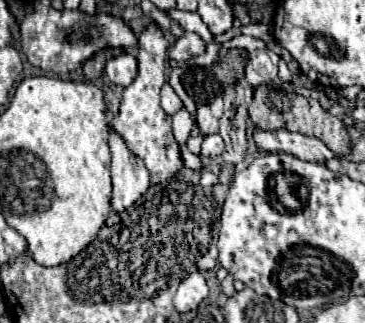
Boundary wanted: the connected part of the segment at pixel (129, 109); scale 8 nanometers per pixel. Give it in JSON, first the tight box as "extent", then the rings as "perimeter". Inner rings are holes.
{"extent":[111,24,183,184],"perimeter":[[[149,24],[139,34],[139,50],[135,54],[139,60],[139,74],[137,74],[135,82],[123,90],[119,114],[115,114],[111,120],[111,128],[123,138],[125,146],[137,158],[141,158],[143,164],[147,166],[147,170],[151,174],[151,184],[173,180],[173,178],[177,178],[179,170],[183,168],[179,144],[171,132],[171,116],[165,114],[165,110],[159,104],[159,90],[165,84],[167,48],[169,48],[169,42],[157,24]]]}

